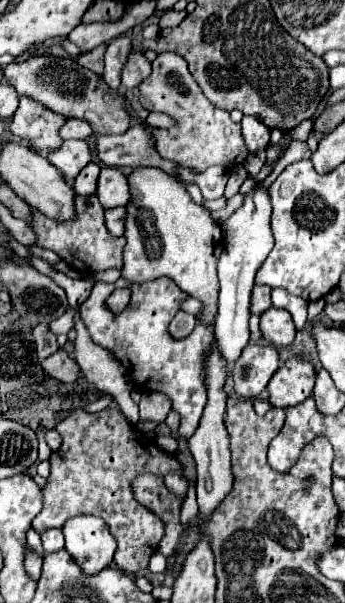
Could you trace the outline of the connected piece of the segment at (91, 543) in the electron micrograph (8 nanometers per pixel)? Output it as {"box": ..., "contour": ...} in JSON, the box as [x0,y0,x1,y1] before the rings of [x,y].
{"box":[62,516,116,576],"contour":[[[76,516],[62,526],[66,538],[66,550],[78,560],[82,572],[92,576],[112,564],[116,552],[116,540],[106,528],[106,522],[98,516]]]}

